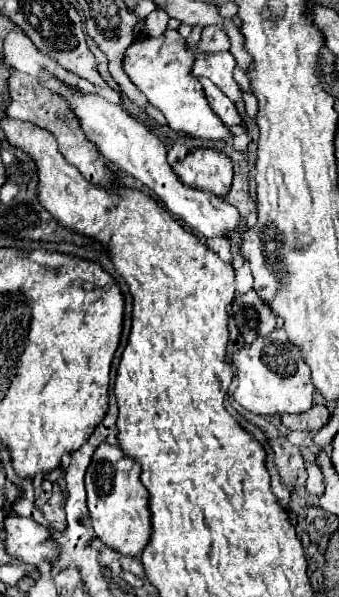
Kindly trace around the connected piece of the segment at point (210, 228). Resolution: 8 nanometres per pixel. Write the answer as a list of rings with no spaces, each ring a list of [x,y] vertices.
[[[65,84],[61,86],[59,94],[65,98],[73,116],[79,120],[87,140],[97,146],[99,154],[103,154],[103,158],[113,162],[117,168],[125,170],[127,174],[135,176],[145,186],[149,186],[161,198],[165,208],[183,218],[193,228],[193,232],[197,232],[205,240],[231,238],[231,234],[239,232],[241,224],[239,210],[211,192],[195,190],[181,184],[171,166],[167,164],[165,144],[155,134],[151,134],[143,124],[139,124],[133,116],[129,116],[121,104],[111,104],[93,92],[83,92],[79,88],[71,88]]]

